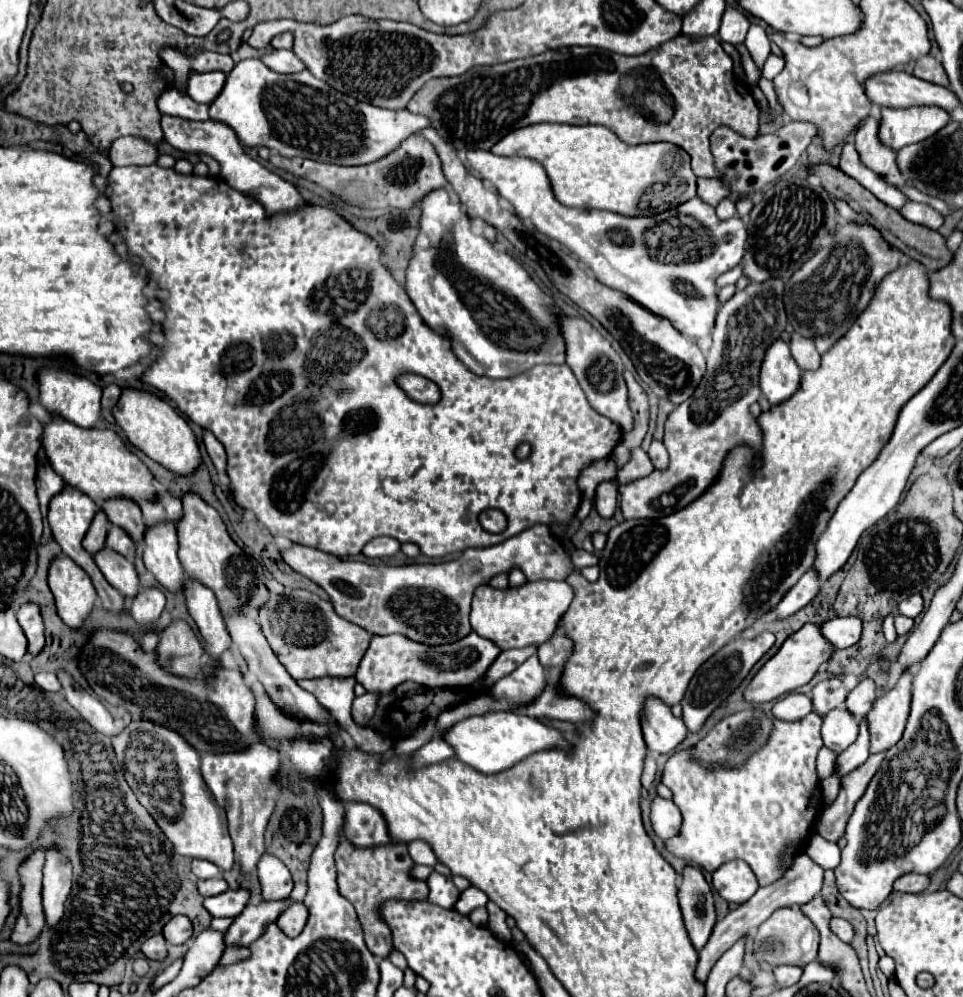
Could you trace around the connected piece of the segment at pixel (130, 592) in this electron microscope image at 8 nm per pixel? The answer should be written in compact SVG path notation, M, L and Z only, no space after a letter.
M101 550L99 554L95 554L95 564L103 572L105 580L113 588L117 588L127 600L133 600L139 594L139 578L135 566L127 558L109 550Z

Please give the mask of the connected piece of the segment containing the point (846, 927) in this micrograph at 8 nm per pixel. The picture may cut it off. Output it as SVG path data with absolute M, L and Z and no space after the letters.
M831 918L829 928L831 928L833 934L837 934L837 938L841 938L843 942L851 942L851 938L853 938L853 926L851 926L847 920L843 920L843 918Z

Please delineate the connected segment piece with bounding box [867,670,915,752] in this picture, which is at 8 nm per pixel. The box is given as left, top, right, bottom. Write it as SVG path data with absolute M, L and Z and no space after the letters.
M903 670L897 682L875 700L871 712L867 714L871 732L871 752L889 750L899 742L905 730L905 722L909 718L913 674L913 670Z

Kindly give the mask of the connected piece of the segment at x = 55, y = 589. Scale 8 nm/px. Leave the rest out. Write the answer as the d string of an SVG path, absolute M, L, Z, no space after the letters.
M59 556L49 568L49 588L55 596L59 618L71 630L83 628L97 600L97 592L85 570L71 558Z

